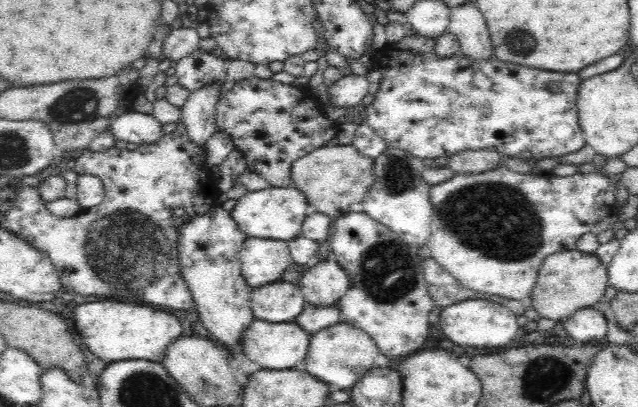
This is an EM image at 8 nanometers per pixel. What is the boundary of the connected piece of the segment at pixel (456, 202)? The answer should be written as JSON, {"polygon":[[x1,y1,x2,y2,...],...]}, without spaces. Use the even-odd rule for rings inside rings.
{"polygon":[[508,163,483,172,454,173,451,179,430,186,429,196,432,206,431,233,426,245,430,249,431,258,443,269,446,269,463,287,471,289,471,291,487,293,487,295,499,295,499,297,505,295,507,299,525,299,525,297,530,295,531,289,535,285,538,269,541,268,543,261,549,255,553,255,552,253,575,249,577,247,577,240,584,233,593,231,596,223,606,216,611,216,611,211,617,207,615,195,615,184,613,184,612,180,609,180,607,173,583,174,577,172,575,175,566,177,558,177,552,174,521,174,510,170]]}

